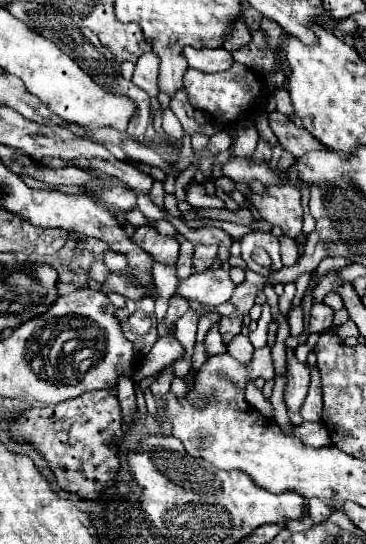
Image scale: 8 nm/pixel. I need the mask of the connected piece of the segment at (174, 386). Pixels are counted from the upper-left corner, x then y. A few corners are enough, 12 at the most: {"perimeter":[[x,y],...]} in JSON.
{"perimeter":[[194,375],[178,377],[171,382],[170,391],[182,398],[192,386]]}

